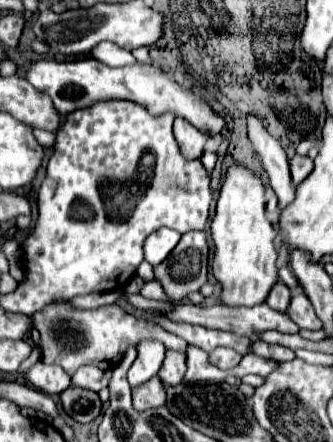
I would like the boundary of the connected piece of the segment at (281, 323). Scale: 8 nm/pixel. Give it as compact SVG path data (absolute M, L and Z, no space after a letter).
M183 302L183 304L175 304L175 310L167 316L171 320L199 324L199 326L205 326L205 328L229 330L229 332L235 332L235 334L241 334L241 336L251 336L255 330L279 330L279 332L289 332L289 334L299 332L297 324L291 322L287 318L287 314L281 314L281 312L275 312L275 310L267 308L267 304L257 304L257 306L251 306L251 308L231 308L231 306L225 306L225 304L217 304L217 306L211 306L211 308L205 308L205 306L195 306L195 304Z

